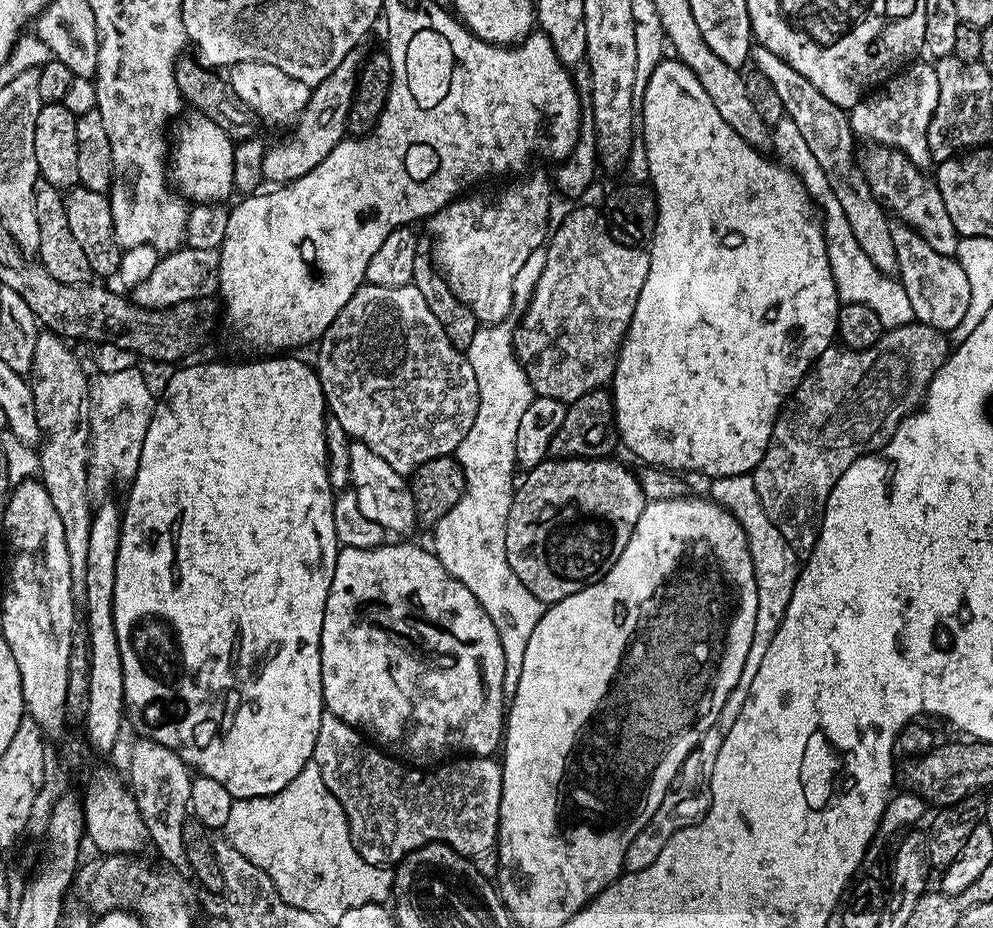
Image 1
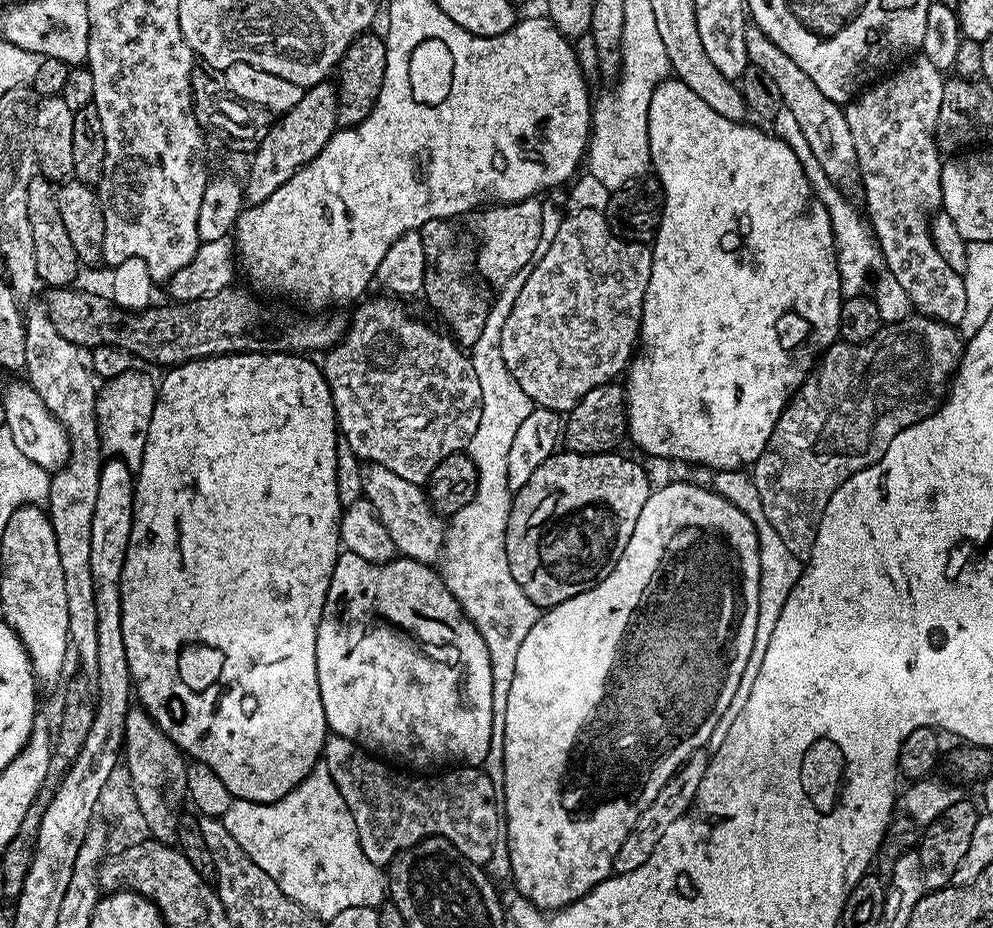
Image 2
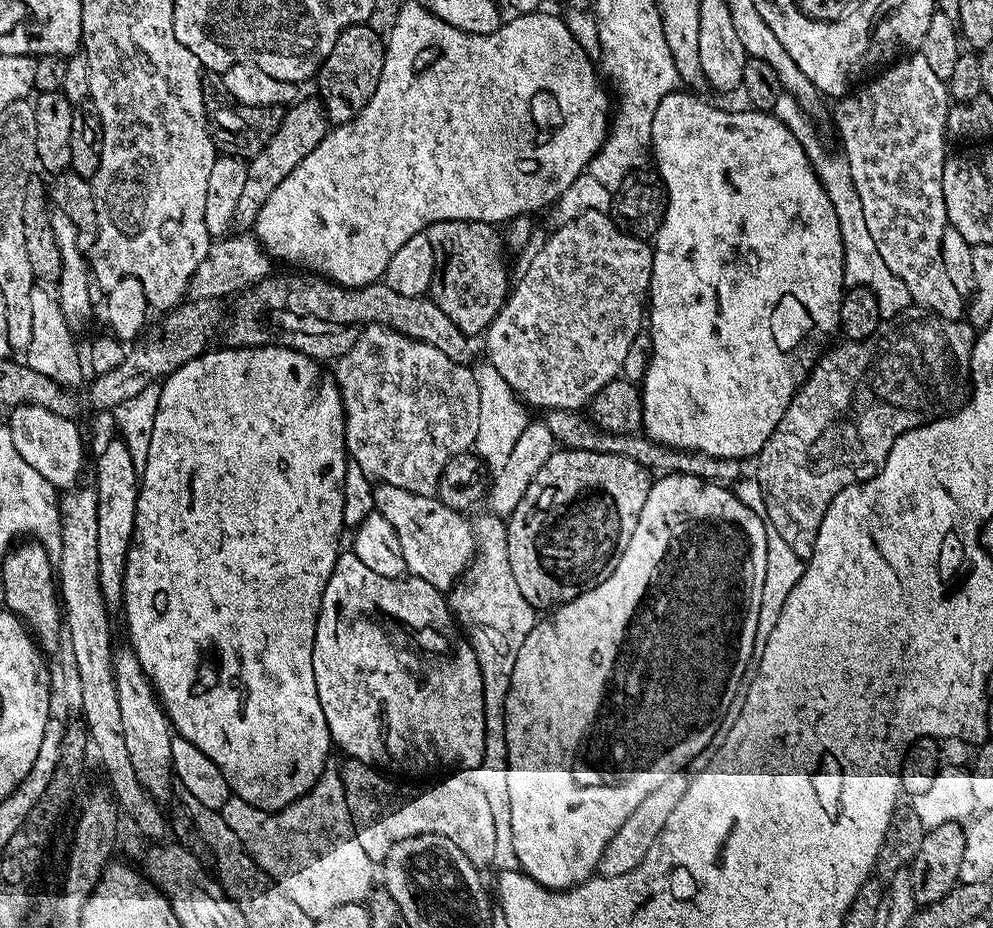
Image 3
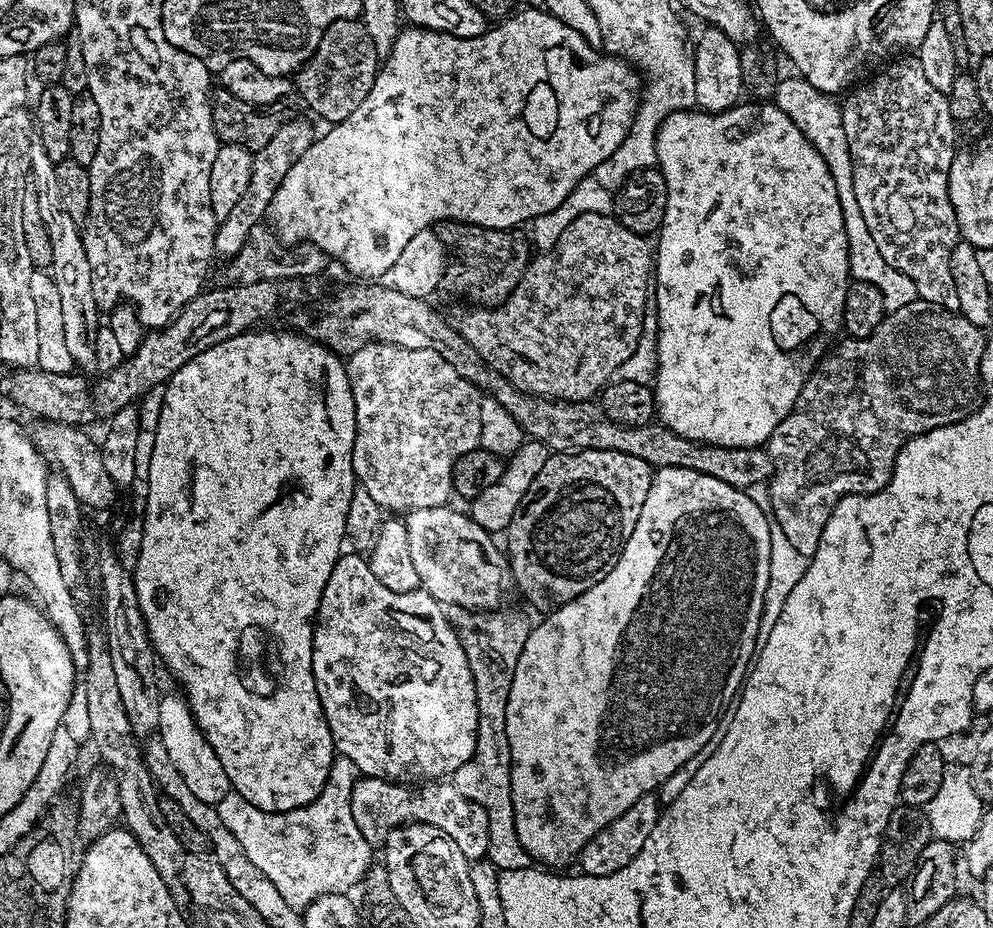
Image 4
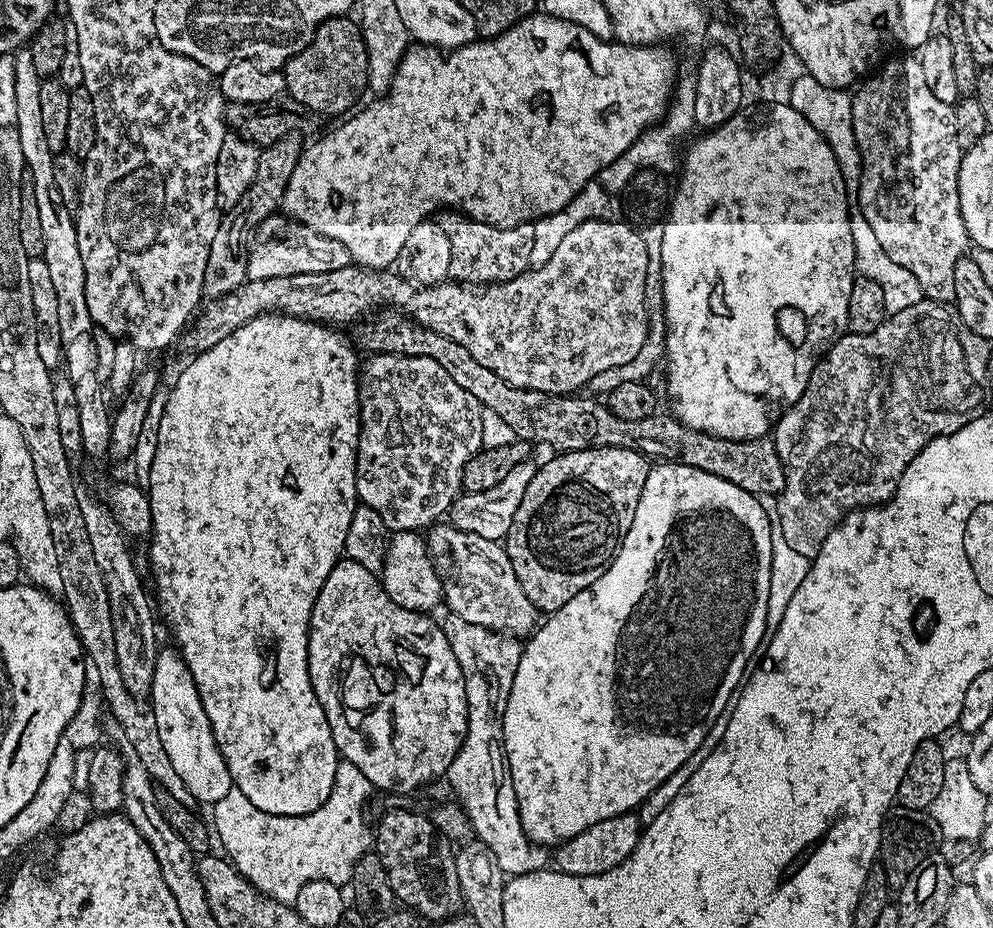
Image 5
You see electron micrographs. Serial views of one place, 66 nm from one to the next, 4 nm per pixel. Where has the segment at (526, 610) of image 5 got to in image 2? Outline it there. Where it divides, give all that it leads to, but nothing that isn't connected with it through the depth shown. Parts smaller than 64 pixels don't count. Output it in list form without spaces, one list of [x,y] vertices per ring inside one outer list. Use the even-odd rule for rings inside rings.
[[[369,463],[364,468],[363,499],[368,500],[370,506],[374,506],[376,517],[382,522],[382,526],[386,526],[386,534],[390,534],[396,551],[401,557],[430,565],[435,565],[441,559],[444,550],[446,524],[439,515],[434,514],[432,502],[428,499],[428,493],[421,485],[406,482],[406,478],[398,478],[398,474],[386,470],[386,466]]]

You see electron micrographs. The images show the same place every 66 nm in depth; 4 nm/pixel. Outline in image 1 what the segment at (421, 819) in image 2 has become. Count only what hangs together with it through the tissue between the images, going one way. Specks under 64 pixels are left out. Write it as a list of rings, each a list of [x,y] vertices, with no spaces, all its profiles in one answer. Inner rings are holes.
[[[325,711],[322,722],[318,726],[318,738],[312,751],[312,760],[318,766],[318,770],[322,770],[322,780],[326,782],[330,794],[334,794],[334,798],[338,798],[338,802],[342,802],[342,810],[346,810],[346,818],[350,826],[352,841],[358,850],[358,854],[362,854],[362,858],[366,858],[366,862],[379,864],[381,866],[395,866],[414,850],[418,850],[427,844],[449,844],[455,852],[460,852],[469,858],[479,858],[491,853],[498,843],[498,837],[500,835],[499,804],[502,802],[502,774],[504,773],[499,759],[491,756],[456,758],[443,765],[443,768],[445,767],[444,772],[436,772],[440,770],[421,770],[416,766],[405,767],[401,761],[393,758],[389,753],[377,747],[373,741],[367,739],[360,729],[351,728],[346,722],[342,722],[342,718],[335,716],[333,712]]]

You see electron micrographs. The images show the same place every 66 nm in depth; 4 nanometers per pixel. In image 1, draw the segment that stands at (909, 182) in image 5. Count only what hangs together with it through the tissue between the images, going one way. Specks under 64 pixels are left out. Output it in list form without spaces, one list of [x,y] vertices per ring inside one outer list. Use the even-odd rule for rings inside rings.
[[[916,60],[904,69],[897,72],[891,79],[879,85],[868,93],[864,99],[859,100],[848,112],[848,121],[852,127],[853,137],[872,140],[873,145],[885,148],[895,148],[903,156],[908,157],[913,164],[924,166],[931,161],[930,149],[927,146],[927,130],[930,120],[934,118],[935,107],[939,102],[938,76],[935,65],[926,60]],[[897,223],[892,229],[894,254],[898,258],[898,279],[914,306],[916,320],[926,326],[934,326],[939,332],[952,334],[963,320],[967,321],[972,307],[972,287],[966,270],[951,256],[938,254],[916,233],[914,228]]]

